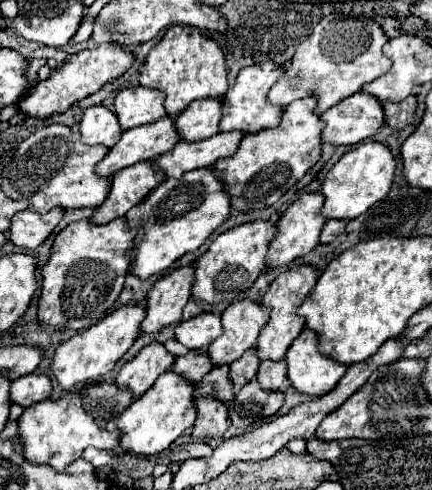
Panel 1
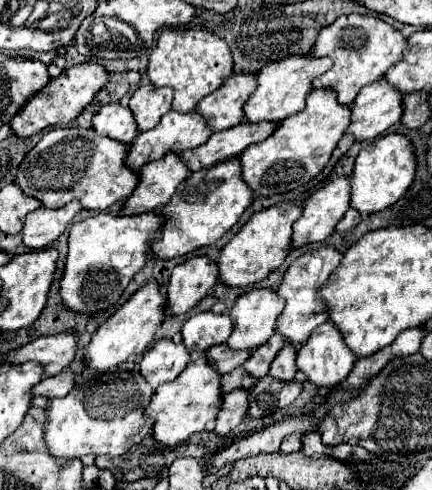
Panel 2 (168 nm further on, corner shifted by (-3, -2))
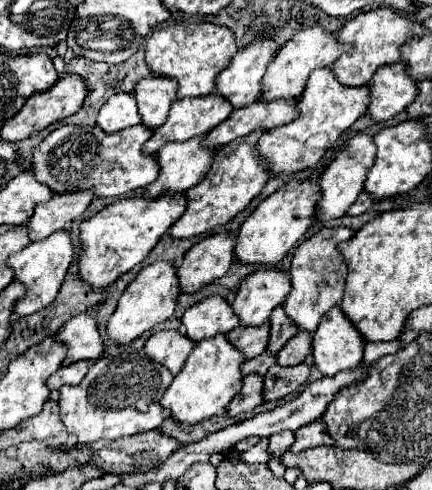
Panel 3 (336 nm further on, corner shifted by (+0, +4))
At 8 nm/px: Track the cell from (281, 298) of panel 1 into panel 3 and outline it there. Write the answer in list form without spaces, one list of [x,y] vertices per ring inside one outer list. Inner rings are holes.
[[[323,228],[317,234],[313,234],[311,238],[307,238],[303,244],[299,244],[299,248],[293,254],[293,262],[291,262],[291,292],[283,304],[285,314],[305,332],[315,332],[321,316],[337,306],[341,302],[343,296],[343,288],[345,288],[345,276],[347,276],[347,266],[337,250],[339,242],[345,242],[353,236],[353,230],[349,228]]]

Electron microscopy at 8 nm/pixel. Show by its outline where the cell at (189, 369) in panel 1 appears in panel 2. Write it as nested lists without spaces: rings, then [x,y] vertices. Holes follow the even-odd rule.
[[[220,344],[220,346],[212,346],[206,356],[210,358],[210,362],[220,370],[220,374],[226,374],[226,372],[232,372],[234,368],[242,366],[248,358],[250,358],[250,350],[232,350],[230,346],[226,344]]]

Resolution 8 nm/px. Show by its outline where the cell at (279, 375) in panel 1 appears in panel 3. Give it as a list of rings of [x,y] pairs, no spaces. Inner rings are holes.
[[[299,330],[277,354],[277,364],[279,366],[297,366],[297,364],[305,362],[309,352],[311,352],[311,334]]]

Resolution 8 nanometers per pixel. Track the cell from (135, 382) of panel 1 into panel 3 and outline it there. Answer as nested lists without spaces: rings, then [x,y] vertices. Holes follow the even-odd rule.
[[[165,330],[165,332],[155,332],[145,342],[145,354],[153,362],[169,368],[171,374],[175,376],[183,368],[187,356],[191,352],[191,346],[193,346],[193,342],[187,340],[187,336],[183,336],[181,332]]]

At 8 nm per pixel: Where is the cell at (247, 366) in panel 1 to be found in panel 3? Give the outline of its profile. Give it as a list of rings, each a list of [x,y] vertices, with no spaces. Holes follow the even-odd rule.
[[[277,306],[277,308],[273,310],[273,314],[271,314],[271,318],[269,318],[269,324],[271,324],[271,332],[269,332],[269,350],[267,350],[267,352],[277,354],[277,352],[285,346],[285,342],[287,342],[289,338],[293,338],[293,334],[295,334],[299,328],[293,324],[293,320],[289,320],[289,318],[285,316],[285,312],[283,312],[281,306]]]

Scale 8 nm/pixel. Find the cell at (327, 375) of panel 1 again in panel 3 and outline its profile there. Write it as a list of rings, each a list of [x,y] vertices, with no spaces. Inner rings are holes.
[[[339,306],[331,308],[313,334],[313,362],[323,376],[355,368],[363,360],[363,340]]]

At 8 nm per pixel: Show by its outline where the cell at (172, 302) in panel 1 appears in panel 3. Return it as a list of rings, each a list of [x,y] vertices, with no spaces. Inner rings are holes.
[[[223,232],[203,238],[199,244],[183,256],[181,266],[177,268],[179,288],[187,294],[199,292],[203,286],[225,276],[233,262],[235,232]]]

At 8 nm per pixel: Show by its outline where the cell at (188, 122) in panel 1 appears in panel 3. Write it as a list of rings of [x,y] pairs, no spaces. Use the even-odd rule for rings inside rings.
[[[257,40],[239,50],[231,64],[217,74],[215,90],[233,108],[245,108],[257,102],[261,94],[261,78],[275,58],[279,46],[273,40]]]

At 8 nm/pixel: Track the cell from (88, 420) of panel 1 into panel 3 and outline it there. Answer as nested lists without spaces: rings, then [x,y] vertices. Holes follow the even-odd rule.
[[[123,350],[109,358],[101,356],[89,368],[89,374],[81,380],[81,384],[63,386],[59,390],[61,422],[65,424],[67,432],[77,438],[79,444],[89,444],[99,438],[117,440],[145,430],[157,430],[161,422],[171,414],[159,404],[171,380],[173,374],[149,360],[145,354],[129,354]]]

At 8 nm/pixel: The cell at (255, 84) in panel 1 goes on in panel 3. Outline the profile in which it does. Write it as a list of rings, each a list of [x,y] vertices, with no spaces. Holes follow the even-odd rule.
[[[313,26],[313,28],[297,32],[277,52],[277,56],[267,66],[267,72],[265,72],[263,80],[261,80],[261,98],[259,100],[261,102],[273,102],[273,100],[281,100],[281,98],[287,98],[287,100],[299,98],[303,94],[303,90],[305,90],[309,74],[315,68],[331,66],[343,52],[349,52],[349,48],[351,46],[347,46],[347,44],[339,44],[335,40],[335,36],[331,32],[327,32],[327,30],[323,30],[321,26]]]

